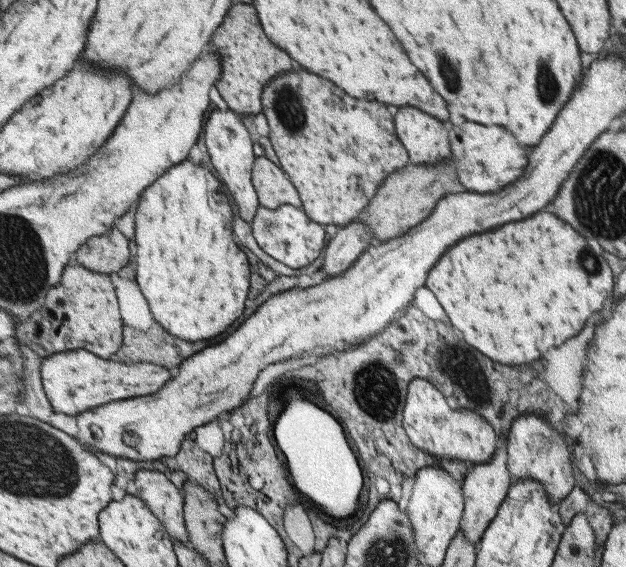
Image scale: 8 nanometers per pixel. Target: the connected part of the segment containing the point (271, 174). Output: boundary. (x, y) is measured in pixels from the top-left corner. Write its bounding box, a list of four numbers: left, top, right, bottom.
[250,156,302,209]

